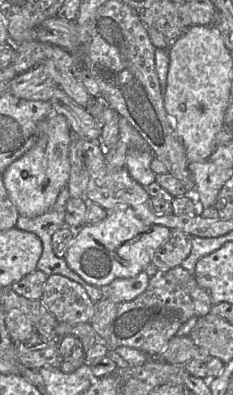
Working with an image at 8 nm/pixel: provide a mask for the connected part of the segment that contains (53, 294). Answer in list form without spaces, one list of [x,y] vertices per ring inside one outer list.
[[[60,274],[48,276],[40,301],[57,322],[86,323],[94,314],[95,303],[84,288]]]

